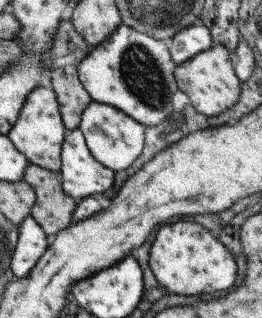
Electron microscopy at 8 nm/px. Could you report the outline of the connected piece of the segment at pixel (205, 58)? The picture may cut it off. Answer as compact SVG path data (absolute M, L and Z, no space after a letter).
M221 44L213 45L193 56L193 58L175 67L175 80L179 90L182 90L191 101L197 112L205 116L217 116L233 107L241 94L241 81L234 70L233 54Z

